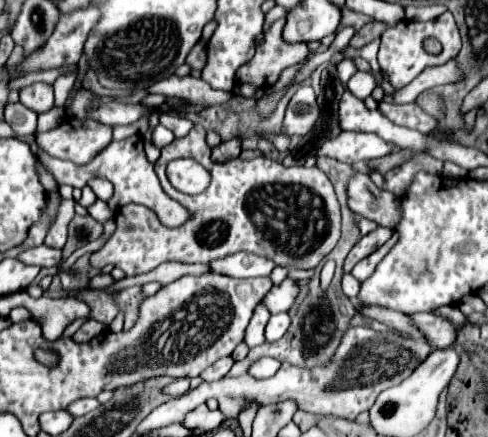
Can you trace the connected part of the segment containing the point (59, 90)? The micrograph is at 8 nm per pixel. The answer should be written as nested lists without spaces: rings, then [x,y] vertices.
[[[69,73],[60,76],[53,84],[55,106],[63,107],[78,73]]]

